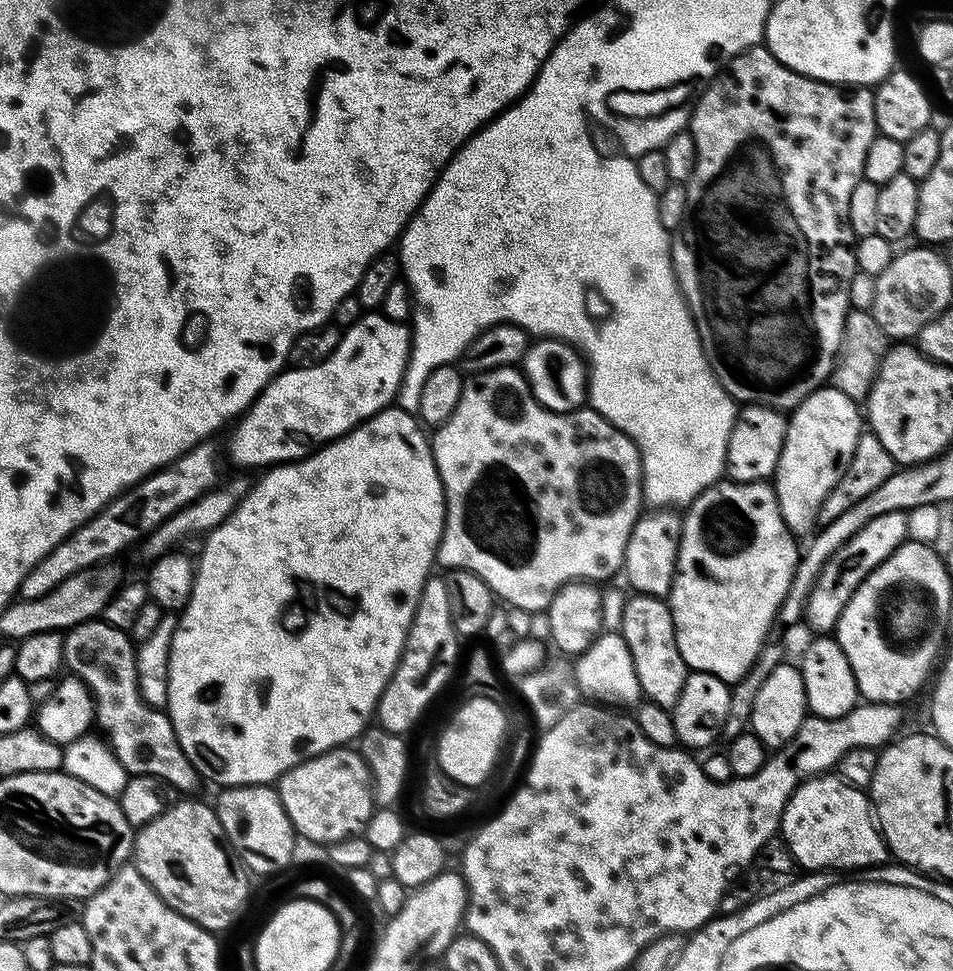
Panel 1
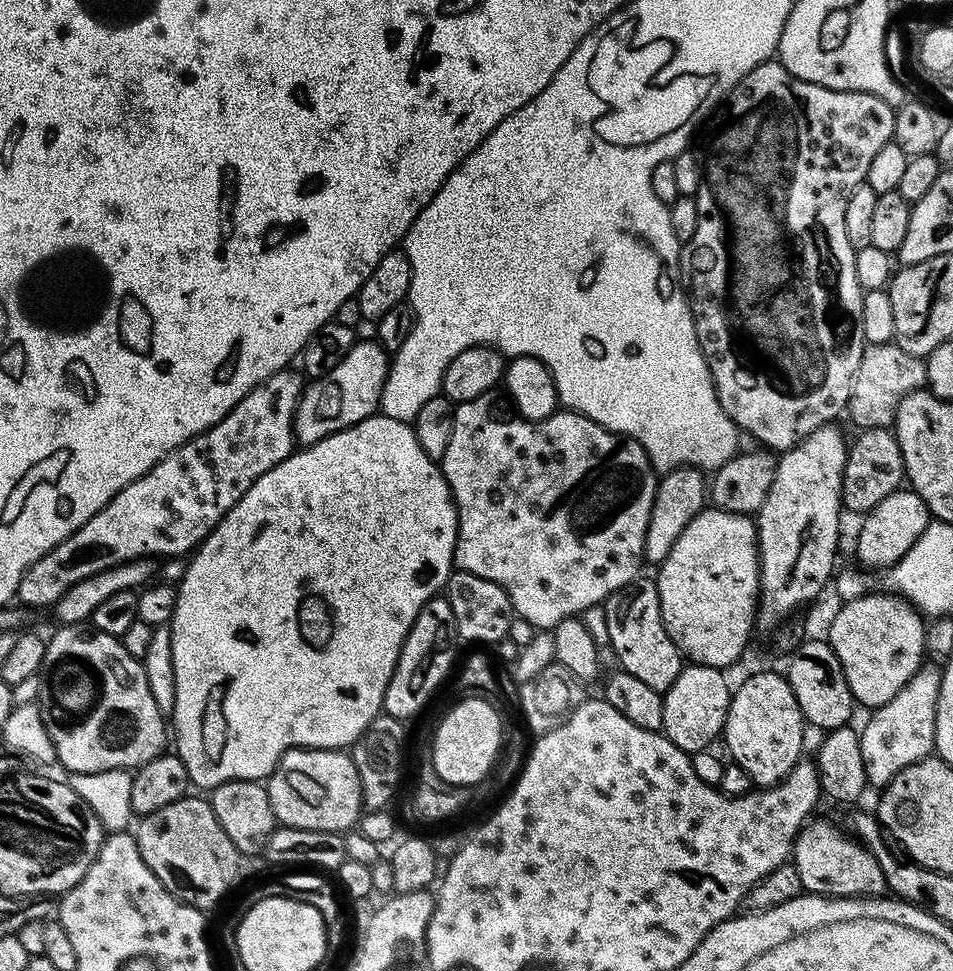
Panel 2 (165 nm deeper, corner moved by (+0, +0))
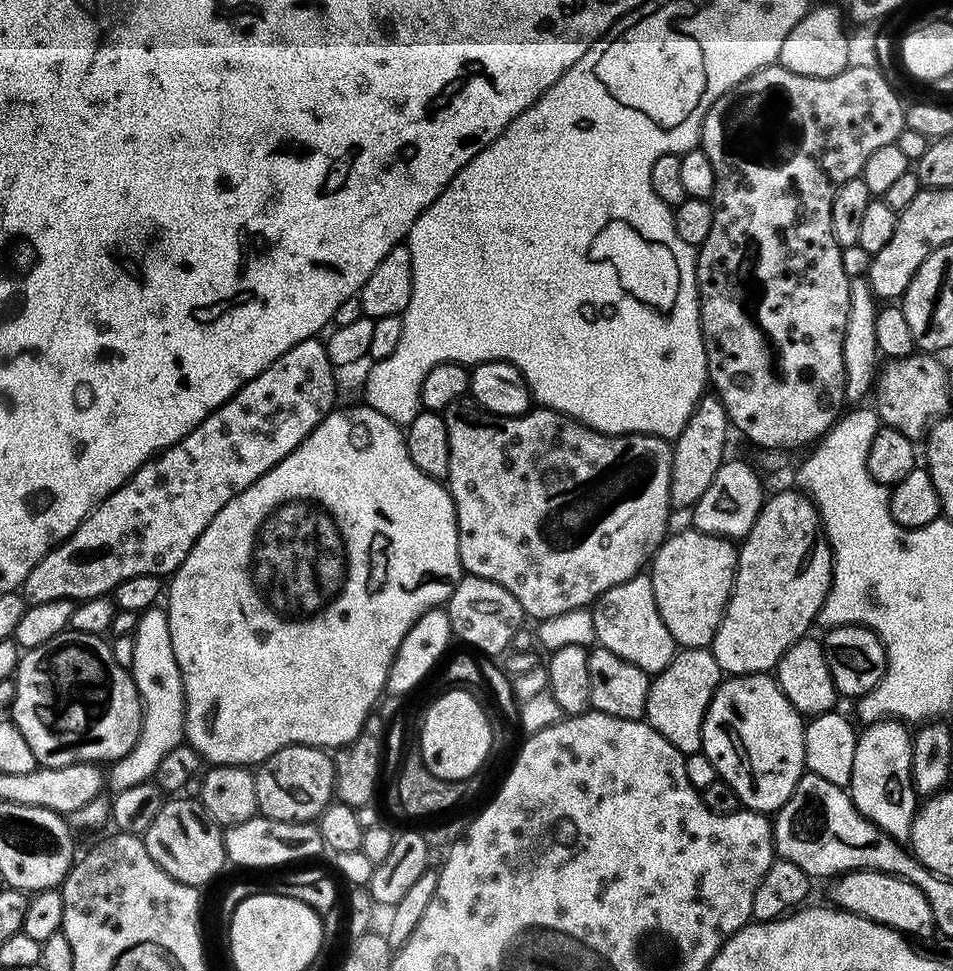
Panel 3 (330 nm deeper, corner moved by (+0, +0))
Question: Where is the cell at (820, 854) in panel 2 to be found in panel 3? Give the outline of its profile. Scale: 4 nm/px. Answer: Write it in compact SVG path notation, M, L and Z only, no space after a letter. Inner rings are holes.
M861 870L845 872L829 884L832 884L828 888L829 894L832 895L831 903L845 912L853 912L870 922L892 928L909 937L933 935L936 923L934 910L930 910L930 902L926 902L926 896L918 890L918 886L901 876Z

